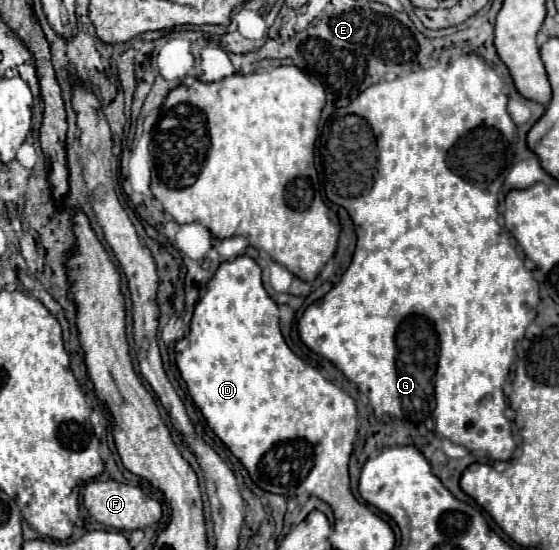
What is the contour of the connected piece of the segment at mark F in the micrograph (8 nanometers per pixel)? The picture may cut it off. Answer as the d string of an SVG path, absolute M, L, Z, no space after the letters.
M93 480L93 482L89 482L83 490L83 506L103 526L111 526L115 530L125 530L125 532L131 532L131 530L137 530L137 528L147 528L161 518L159 502L147 498L141 492L141 488L117 484L113 480L107 480L107 482Z

